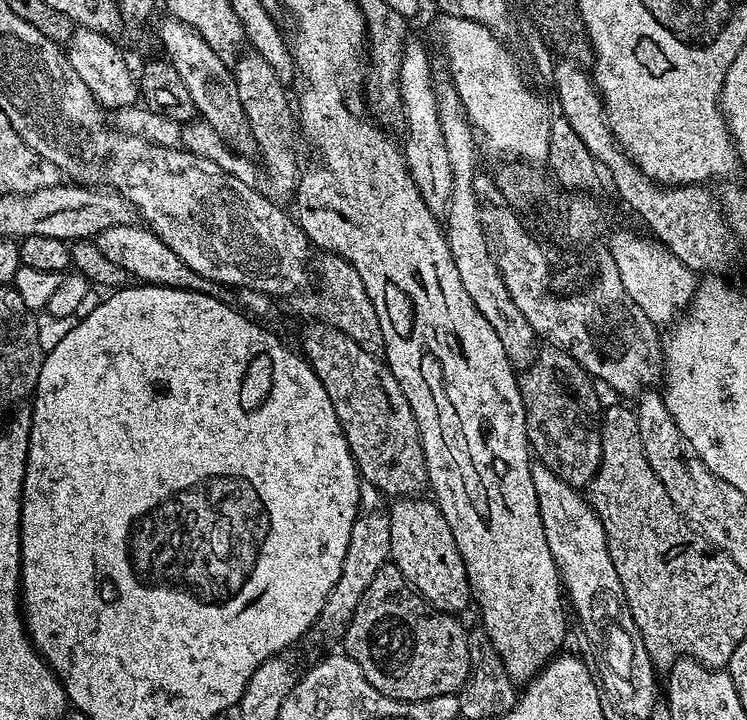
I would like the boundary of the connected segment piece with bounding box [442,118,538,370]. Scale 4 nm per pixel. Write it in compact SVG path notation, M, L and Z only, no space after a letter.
M444 118L442 119L442 134L446 142L446 154L450 154L450 170L452 171L452 206L450 209L452 225L447 225L446 228L446 243L450 246L452 267L458 270L460 284L466 286L468 300L474 302L476 314L483 318L485 324L494 326L494 334L498 334L498 338L501 339L502 346L506 350L506 358L510 358L513 368L531 369L538 351L538 337L536 331L530 326L530 322L526 322L522 310L518 310L518 306L514 306L514 298L510 298L510 290L506 290L506 282L500 273L500 266L494 255L494 248L490 243L490 236L486 231L486 224L482 216L480 220L480 200L476 197L475 188L476 154L474 148L476 144L471 136L473 133L465 119L458 118L452 125L448 118Z

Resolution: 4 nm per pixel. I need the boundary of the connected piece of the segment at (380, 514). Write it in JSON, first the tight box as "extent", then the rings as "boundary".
{"extent":[318,511,392,637],"boundary":[[[383,511],[364,512],[357,515],[354,526],[349,528],[348,537],[350,546],[346,548],[346,558],[340,564],[342,574],[330,594],[324,597],[324,605],[318,613],[318,632],[324,636],[343,637],[344,629],[354,618],[370,582],[383,564],[389,563],[392,551],[390,550],[390,522]]]}

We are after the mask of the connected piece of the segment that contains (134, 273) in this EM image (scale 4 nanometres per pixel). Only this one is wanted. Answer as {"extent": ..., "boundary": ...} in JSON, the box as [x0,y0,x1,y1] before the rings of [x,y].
{"extent":[94,224,220,296],"boundary":[[[138,224],[112,226],[99,233],[94,242],[99,246],[99,252],[110,262],[122,269],[129,277],[140,279],[141,283],[158,285],[166,290],[190,289],[192,292],[206,293],[209,296],[215,295],[220,287],[216,281],[186,266],[182,258],[179,258],[174,250],[170,250],[147,227]]]}

